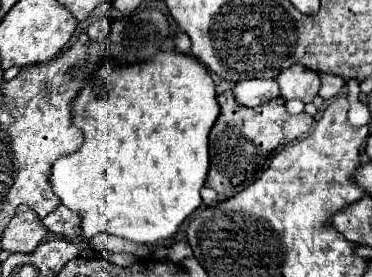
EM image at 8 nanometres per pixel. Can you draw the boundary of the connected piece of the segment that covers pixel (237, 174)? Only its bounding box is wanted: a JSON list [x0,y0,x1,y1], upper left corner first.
[205,91,313,197]

